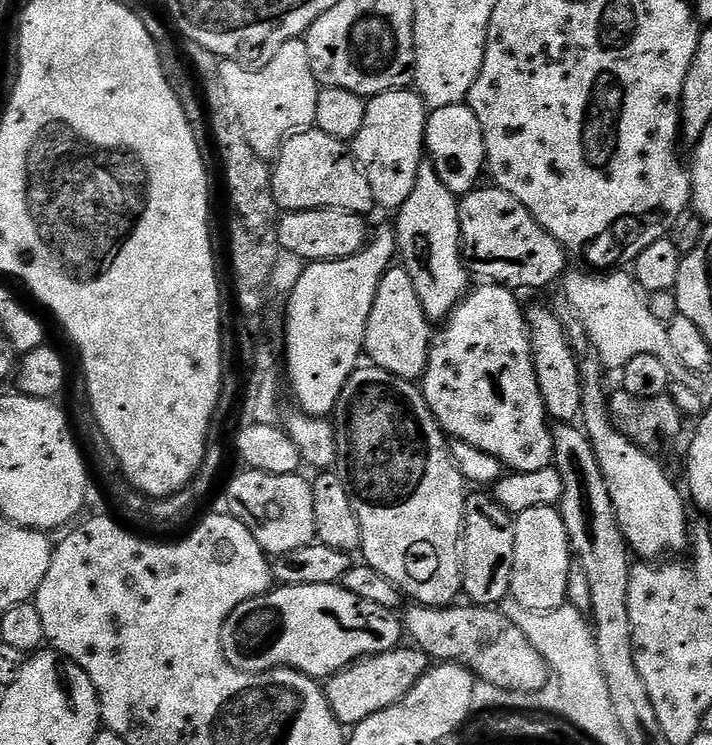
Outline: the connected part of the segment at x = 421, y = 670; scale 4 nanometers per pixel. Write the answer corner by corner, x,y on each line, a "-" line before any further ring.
401,646
379,652
376,656
366,656
348,665
344,671
328,677
326,691
330,710
341,724
358,725
370,718
370,714
378,714
378,710
386,710
397,704
422,679
429,667
428,655
415,646

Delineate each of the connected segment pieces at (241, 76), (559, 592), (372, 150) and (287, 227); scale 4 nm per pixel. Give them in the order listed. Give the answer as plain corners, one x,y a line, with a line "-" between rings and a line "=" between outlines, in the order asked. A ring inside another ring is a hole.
303,39
286,42
265,68
253,70
241,64
221,63
220,82
228,93
229,105
236,107
234,115
246,134
246,142
263,160
275,161
287,137
315,125
321,85
314,78
308,46
=
538,506
514,516
514,570
510,596
526,610
546,613
562,607
568,599
567,575
574,559
564,517
556,508
=
415,90
383,92
367,101
366,122
351,141
350,151
356,158
366,182
370,182
372,198
377,209
399,210
414,191
418,166
426,159
424,131
430,111
423,96
=
315,208
301,212
284,212
276,226
276,237
285,253
297,256
300,262
341,260
364,249
370,240
370,227
363,215
341,208

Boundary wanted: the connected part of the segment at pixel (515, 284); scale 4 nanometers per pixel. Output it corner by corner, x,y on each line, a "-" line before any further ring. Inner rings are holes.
477,186
460,201
460,246
464,263
473,277
513,290
548,288
569,271
570,257
564,247
532,217
530,210
506,190

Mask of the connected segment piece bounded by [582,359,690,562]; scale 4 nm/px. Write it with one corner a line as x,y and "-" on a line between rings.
585,359
582,364
582,428
598,458
606,490
610,490
610,502
614,506
614,514
624,541
644,562
663,557
660,556
663,552
687,553
690,548
690,528
688,532
689,505
686,503
685,493
676,489
675,482
668,477
667,470
652,457
655,455
651,451
639,448
633,440
626,438
614,427
608,414
609,397
606,392
604,396
604,388
600,385
602,368
595,359
592,360

